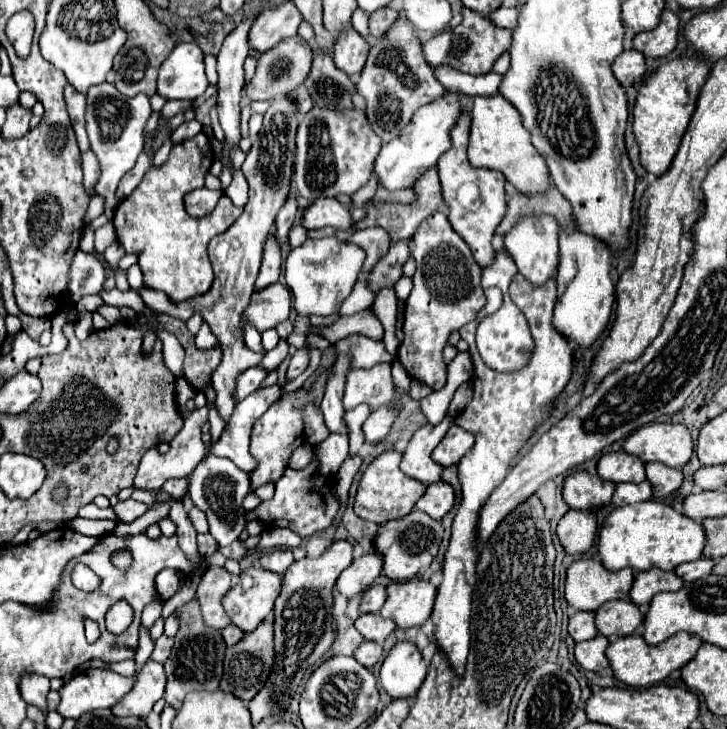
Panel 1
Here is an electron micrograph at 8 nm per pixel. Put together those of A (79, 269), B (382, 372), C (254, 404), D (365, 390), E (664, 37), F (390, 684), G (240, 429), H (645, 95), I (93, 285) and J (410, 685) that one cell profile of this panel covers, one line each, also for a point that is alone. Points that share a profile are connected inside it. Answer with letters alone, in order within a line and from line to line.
A I
B D
C G
E
F J
H

